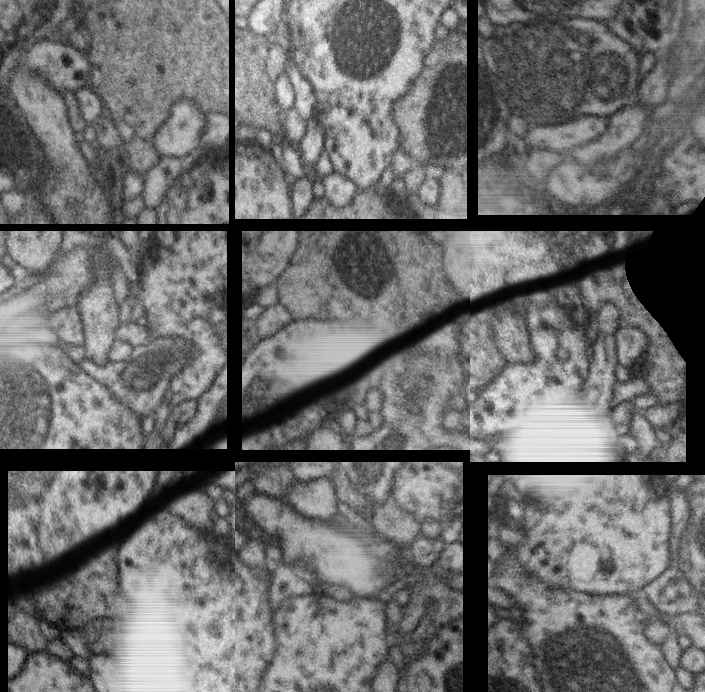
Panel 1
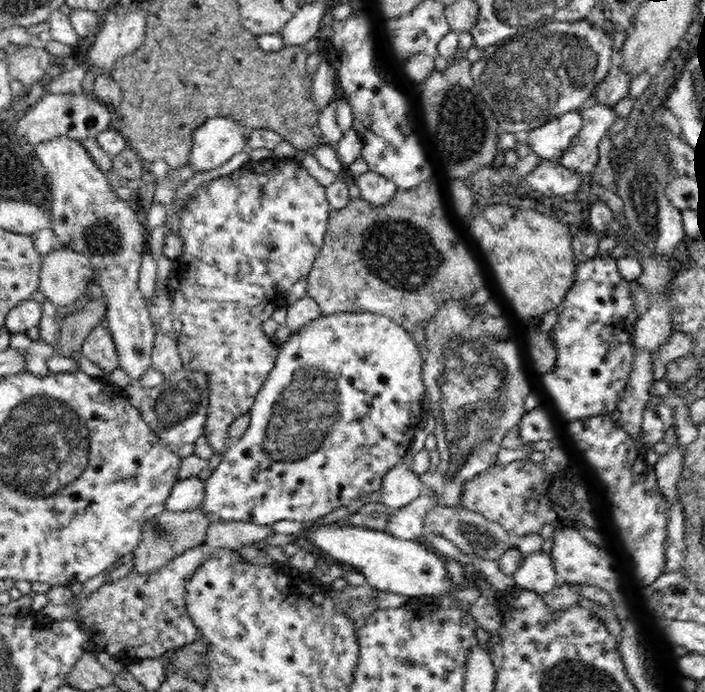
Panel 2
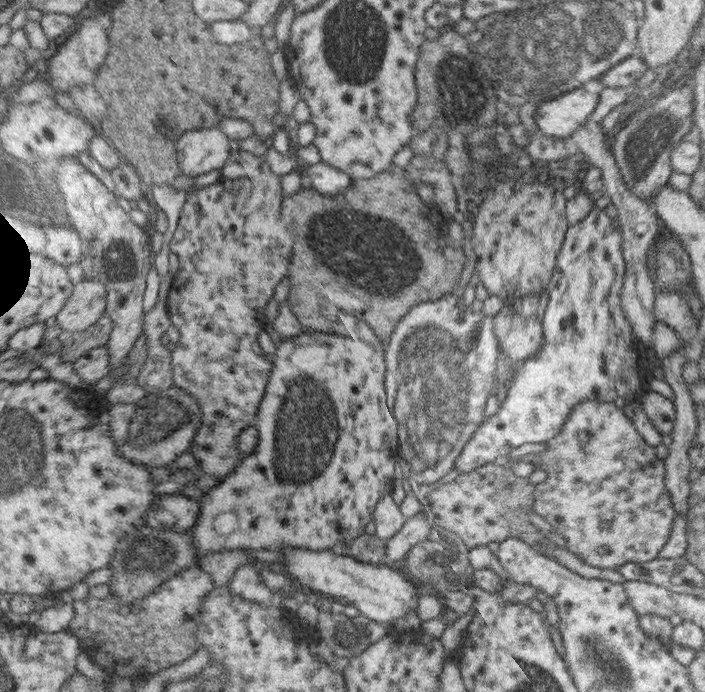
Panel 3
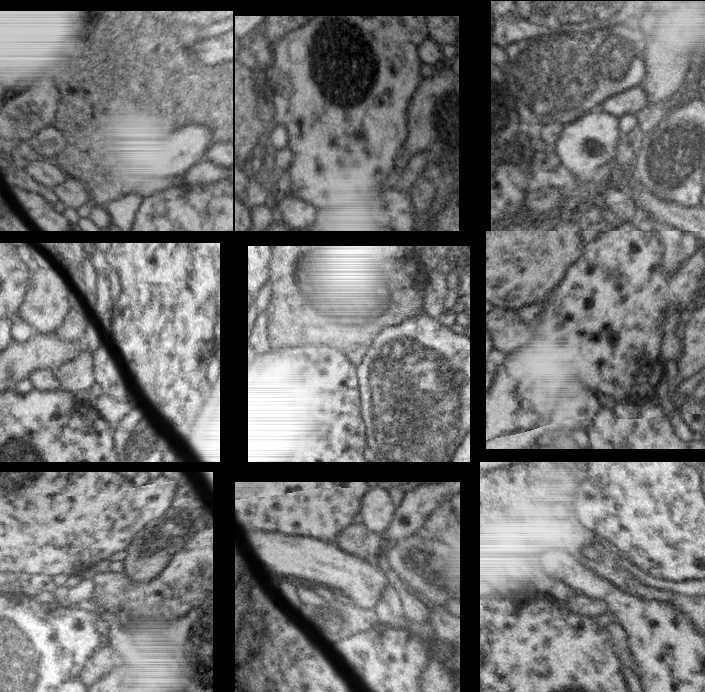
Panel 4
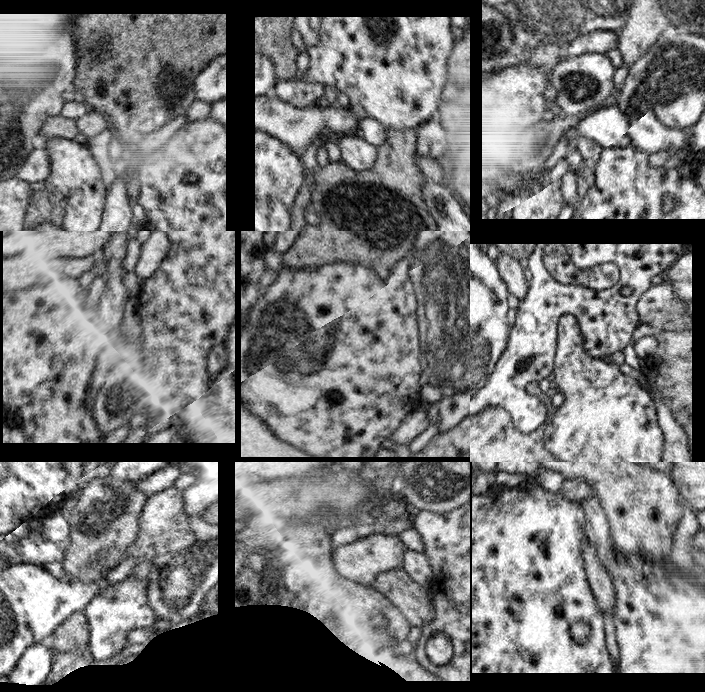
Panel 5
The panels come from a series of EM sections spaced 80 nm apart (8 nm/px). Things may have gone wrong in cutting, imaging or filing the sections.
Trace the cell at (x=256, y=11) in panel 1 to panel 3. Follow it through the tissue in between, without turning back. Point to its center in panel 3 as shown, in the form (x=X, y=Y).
(x=263, y=10)

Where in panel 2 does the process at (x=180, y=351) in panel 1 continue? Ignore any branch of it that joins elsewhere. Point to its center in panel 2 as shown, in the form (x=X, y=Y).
(x=177, y=410)

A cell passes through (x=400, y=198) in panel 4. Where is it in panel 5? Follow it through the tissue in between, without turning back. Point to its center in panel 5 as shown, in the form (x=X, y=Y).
(x=431, y=139)

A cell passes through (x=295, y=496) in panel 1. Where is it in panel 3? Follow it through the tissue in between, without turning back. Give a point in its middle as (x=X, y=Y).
(x=417, y=528)

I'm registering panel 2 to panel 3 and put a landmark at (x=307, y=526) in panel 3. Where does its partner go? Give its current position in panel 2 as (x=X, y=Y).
(x=305, y=498)

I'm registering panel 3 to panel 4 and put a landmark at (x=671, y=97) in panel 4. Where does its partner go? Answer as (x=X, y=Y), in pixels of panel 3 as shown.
(x=661, y=74)

